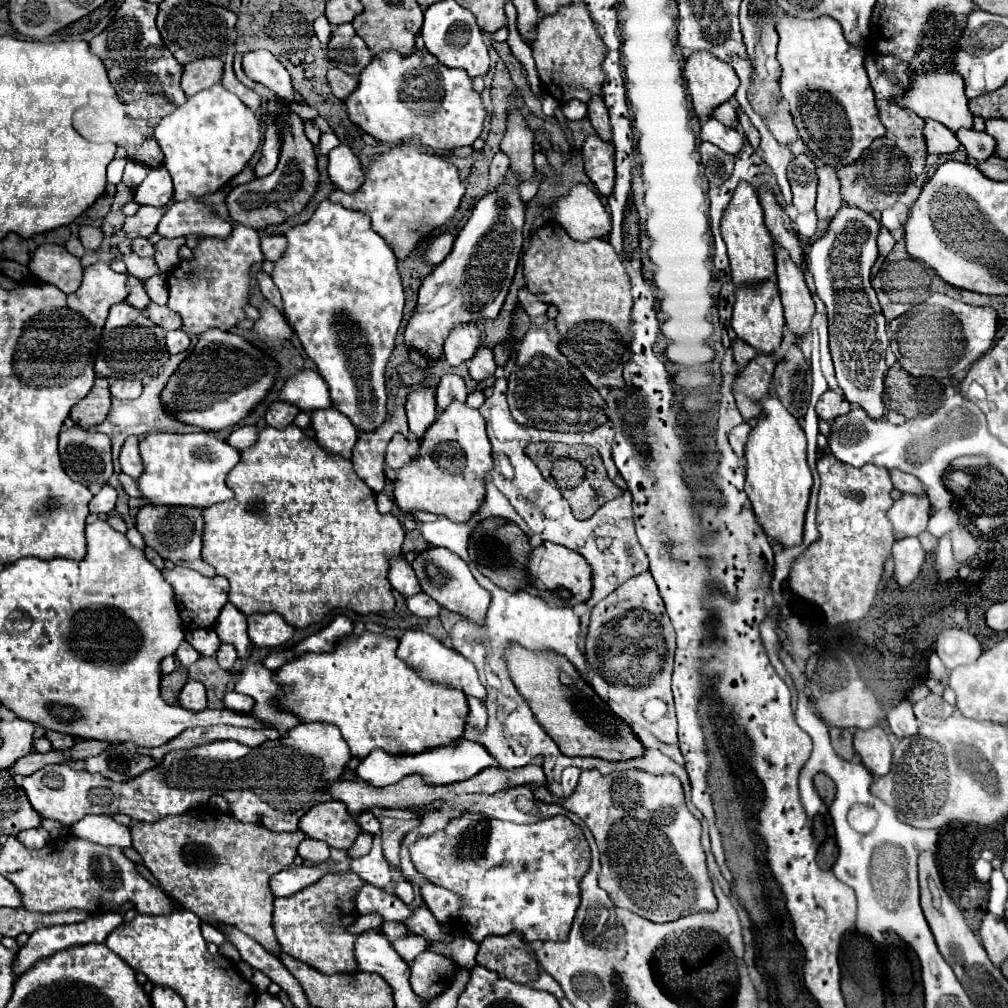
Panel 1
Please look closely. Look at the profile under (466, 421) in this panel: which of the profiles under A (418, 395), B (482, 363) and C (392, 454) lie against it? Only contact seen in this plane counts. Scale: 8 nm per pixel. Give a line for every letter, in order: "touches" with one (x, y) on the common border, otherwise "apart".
A: touches (429, 425)
B: apart
C: touches (403, 465)

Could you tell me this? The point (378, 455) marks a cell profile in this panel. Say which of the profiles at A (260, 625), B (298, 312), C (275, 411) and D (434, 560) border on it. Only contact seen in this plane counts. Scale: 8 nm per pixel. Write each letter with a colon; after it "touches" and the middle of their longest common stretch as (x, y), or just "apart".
A: apart
B: touches (377, 425)
C: apart
D: apart

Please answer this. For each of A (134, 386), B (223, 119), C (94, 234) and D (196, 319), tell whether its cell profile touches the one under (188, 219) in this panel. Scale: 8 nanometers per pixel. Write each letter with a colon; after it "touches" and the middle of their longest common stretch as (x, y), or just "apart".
A: apart
B: touches (190, 195)
C: apart
D: touches (220, 238)

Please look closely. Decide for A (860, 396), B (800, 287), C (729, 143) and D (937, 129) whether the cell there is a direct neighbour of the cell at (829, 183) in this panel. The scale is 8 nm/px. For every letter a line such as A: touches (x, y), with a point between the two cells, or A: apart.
A: touches (828, 221)
B: apart
C: apart
D: apart

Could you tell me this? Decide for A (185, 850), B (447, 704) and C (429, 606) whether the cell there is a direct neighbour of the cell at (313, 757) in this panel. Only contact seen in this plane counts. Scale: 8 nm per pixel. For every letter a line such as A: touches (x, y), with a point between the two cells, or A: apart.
A: touches (260, 824)
B: touches (337, 730)
C: apart

